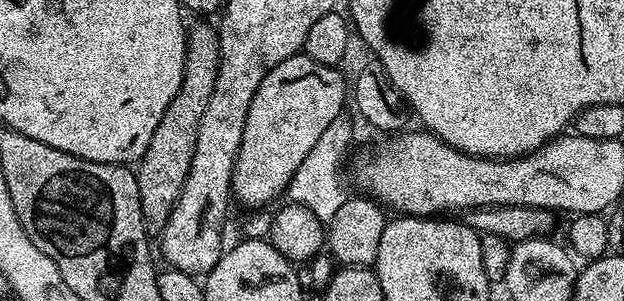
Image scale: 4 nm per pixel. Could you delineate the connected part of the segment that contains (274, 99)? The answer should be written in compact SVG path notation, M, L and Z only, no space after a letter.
M304 52L294 54L288 60L276 64L264 80L260 80L260 88L252 96L252 104L248 108L248 118L244 124L244 136L240 140L240 150L234 161L234 175L230 180L232 194L246 206L252 208L266 208L273 198L283 197L287 193L287 186L296 175L296 170L303 163L308 152L320 135L343 115L342 108L348 104L348 78L341 74L338 66L320 64L312 60Z

